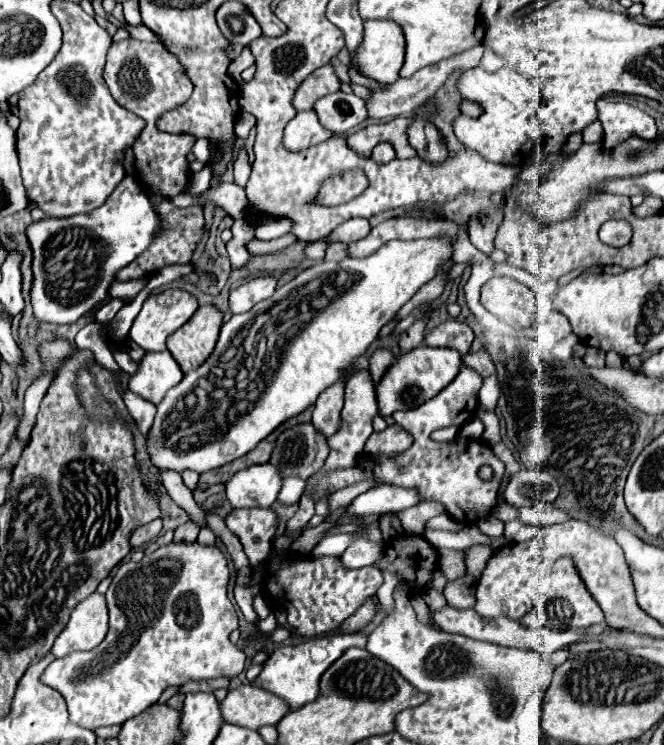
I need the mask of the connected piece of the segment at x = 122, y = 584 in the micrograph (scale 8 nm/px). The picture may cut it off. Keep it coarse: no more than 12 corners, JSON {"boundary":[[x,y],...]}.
{"boundary":[[222,551],[120,563],[100,647],[40,681],[72,723],[120,725],[246,655]]}

